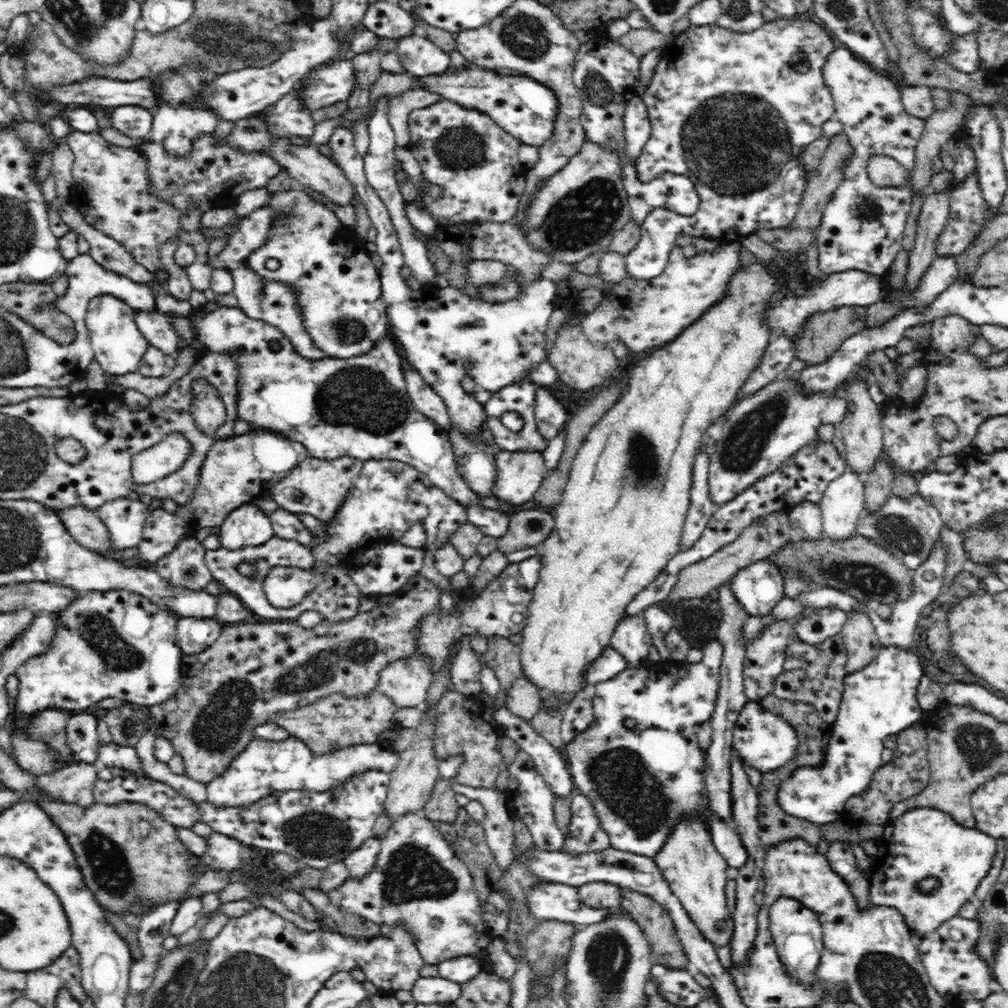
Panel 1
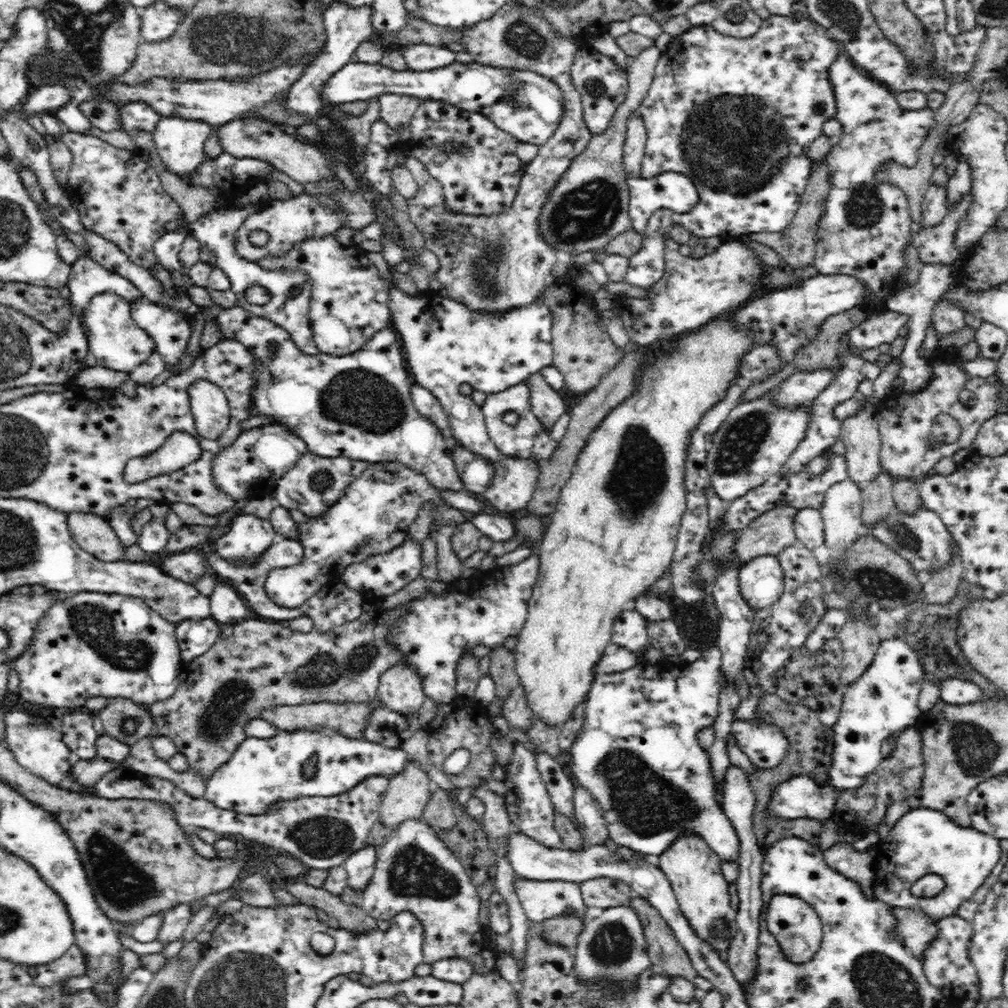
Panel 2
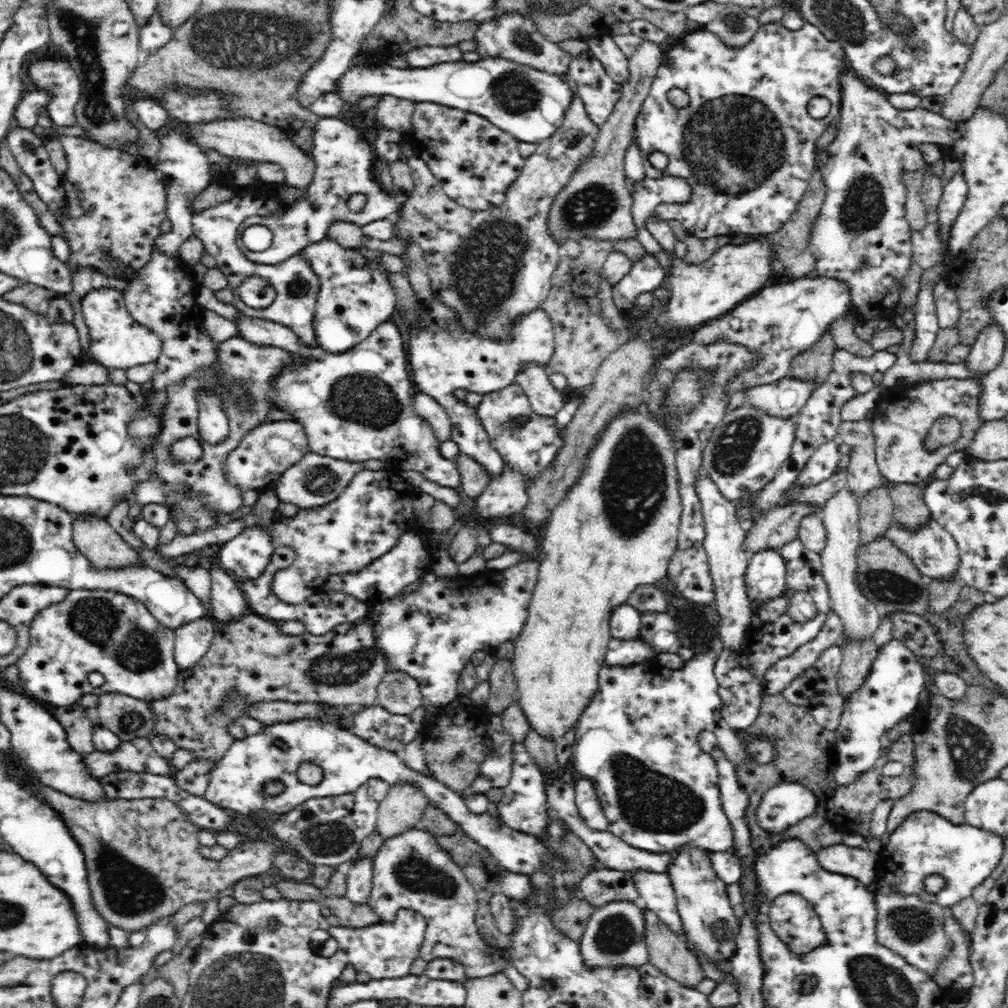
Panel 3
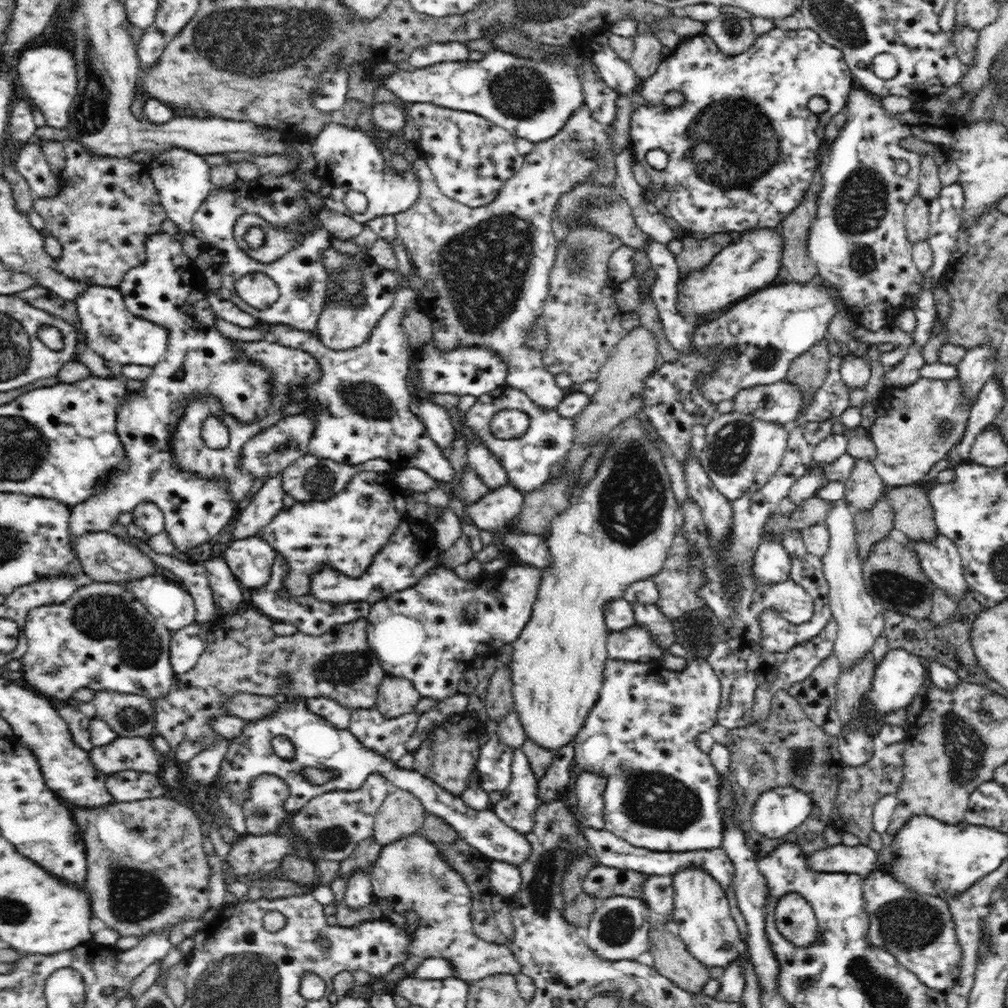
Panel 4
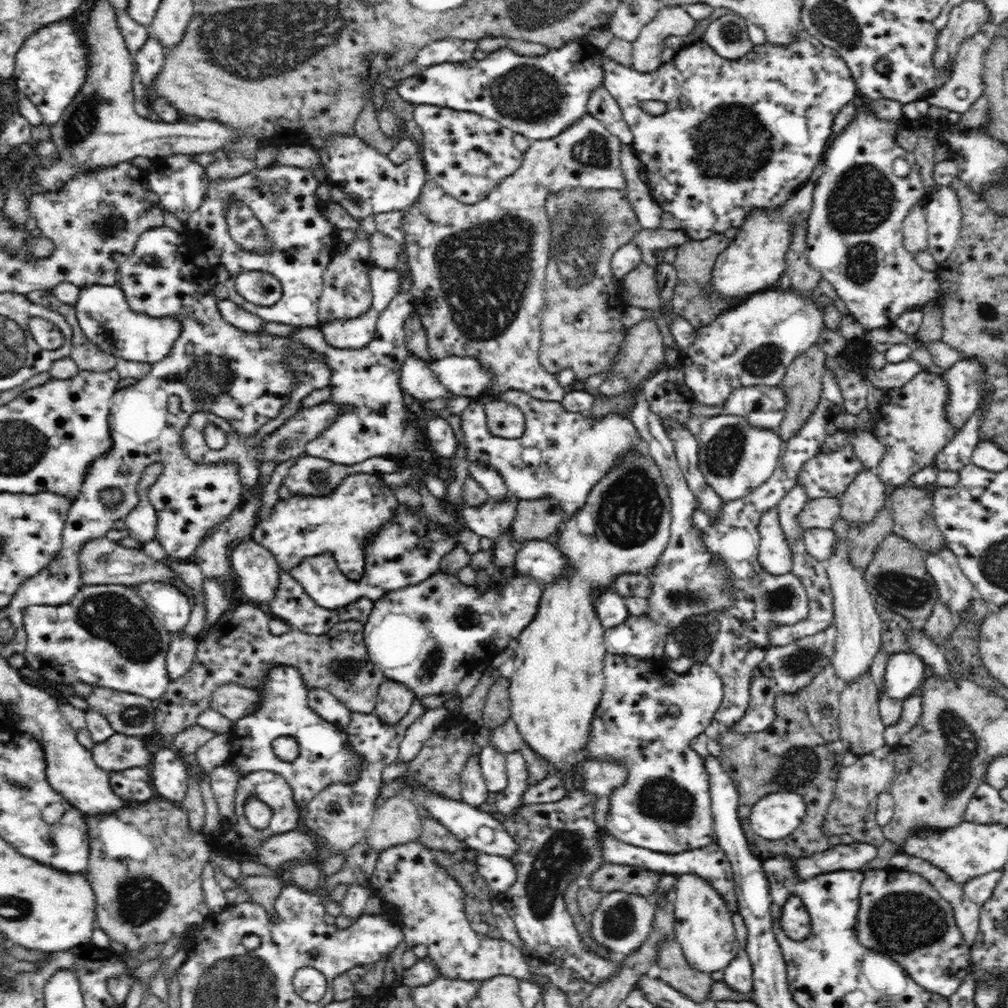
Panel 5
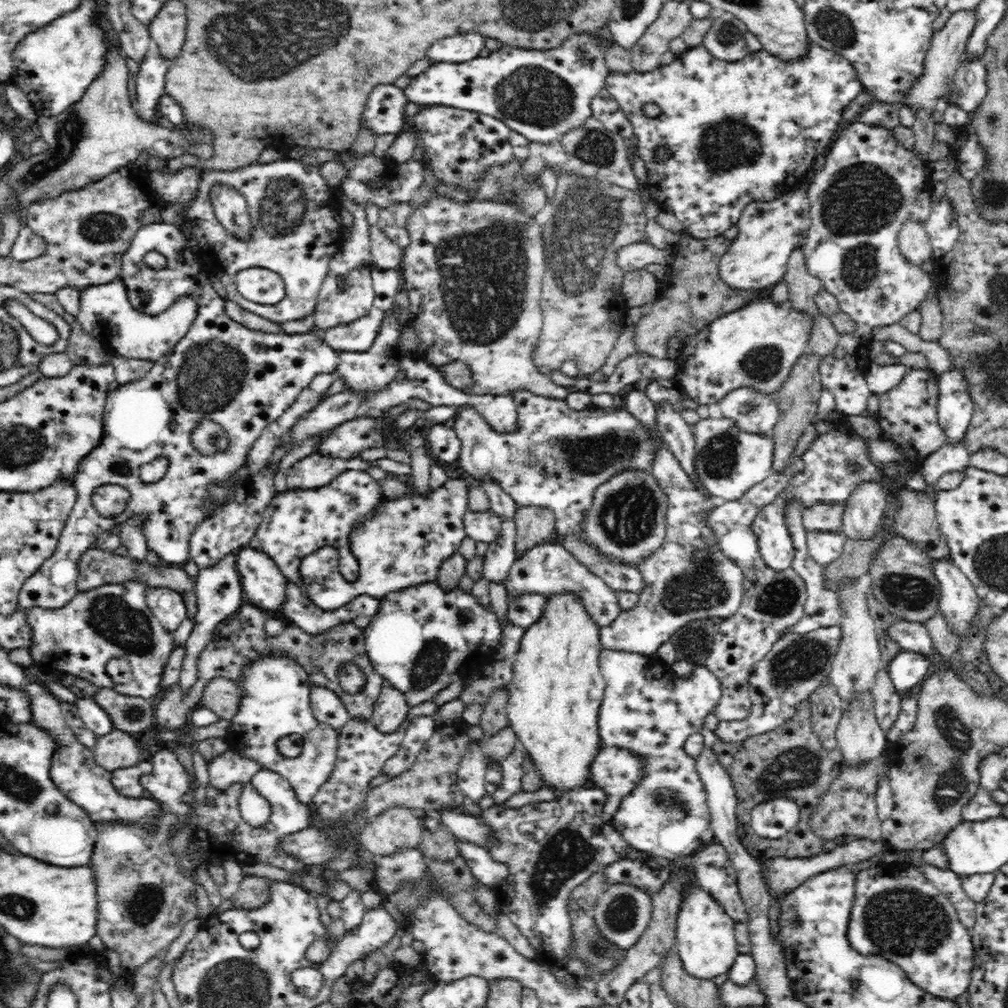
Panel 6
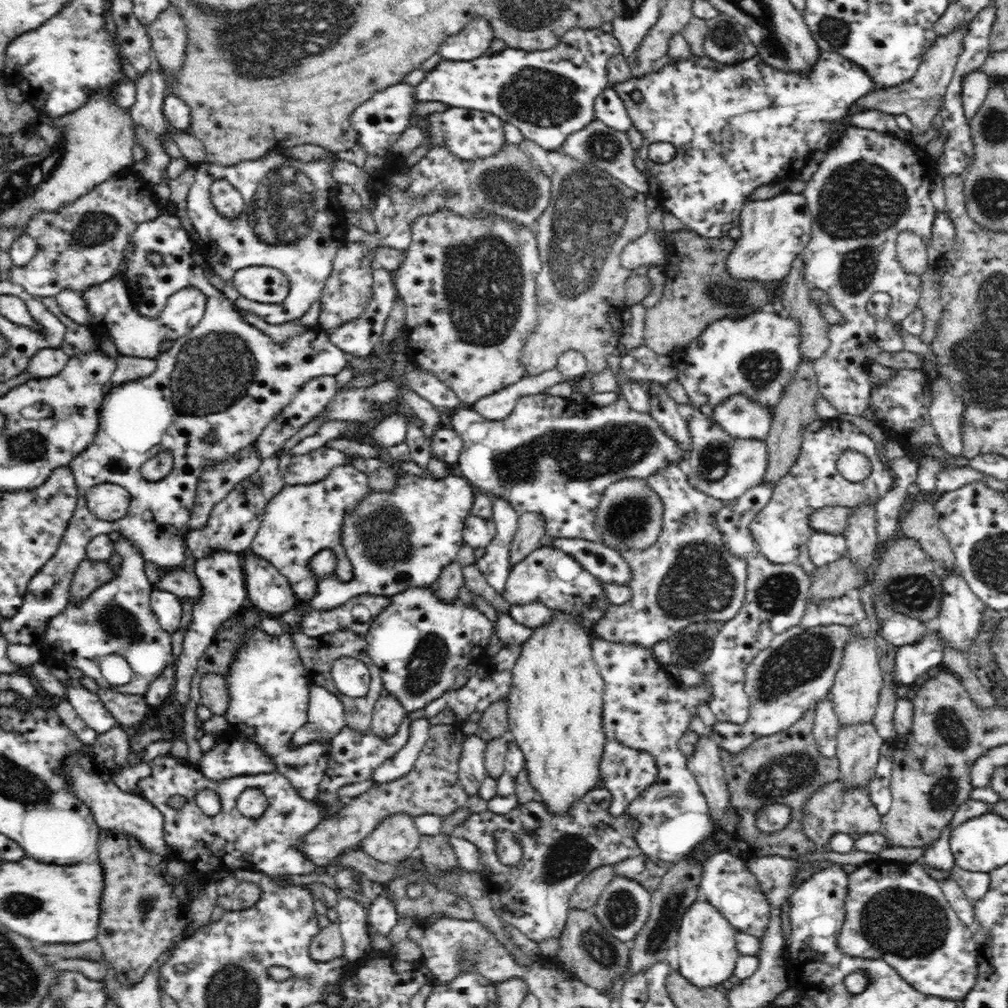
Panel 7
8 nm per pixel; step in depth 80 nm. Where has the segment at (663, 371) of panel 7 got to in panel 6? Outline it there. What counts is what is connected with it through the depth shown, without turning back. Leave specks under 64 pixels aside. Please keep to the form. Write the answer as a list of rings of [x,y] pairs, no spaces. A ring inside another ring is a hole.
[[[634,354],[618,362],[615,371],[602,383],[592,380],[589,376],[566,376],[560,369],[552,370],[547,374],[560,386],[574,386],[578,392],[589,395],[610,392],[618,394],[624,386],[634,385],[639,381],[646,382],[658,379],[671,379],[676,376],[679,368],[672,359],[654,358],[648,354]]]

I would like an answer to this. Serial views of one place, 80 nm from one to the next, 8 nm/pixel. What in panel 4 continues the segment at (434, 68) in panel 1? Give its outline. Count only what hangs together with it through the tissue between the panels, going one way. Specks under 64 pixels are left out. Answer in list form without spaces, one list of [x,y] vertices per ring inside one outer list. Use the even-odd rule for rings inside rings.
[[[434,42],[411,52],[409,62],[423,69],[441,62],[468,61],[470,49],[467,42]]]

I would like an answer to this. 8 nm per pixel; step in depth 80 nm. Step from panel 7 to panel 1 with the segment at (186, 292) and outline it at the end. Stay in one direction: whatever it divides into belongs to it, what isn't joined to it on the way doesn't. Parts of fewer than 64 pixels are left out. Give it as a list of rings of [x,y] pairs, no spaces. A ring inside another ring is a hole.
[[[102,293],[90,302],[85,325],[89,330],[95,358],[102,370],[110,374],[137,372],[140,361],[150,345],[135,324],[134,308],[112,293]]]

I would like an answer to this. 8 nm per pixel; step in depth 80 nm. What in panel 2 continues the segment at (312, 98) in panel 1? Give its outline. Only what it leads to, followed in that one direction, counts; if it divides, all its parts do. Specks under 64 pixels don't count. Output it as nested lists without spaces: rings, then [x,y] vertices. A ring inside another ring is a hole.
[[[456,61],[423,73],[411,69],[393,70],[380,63],[350,62],[328,80],[321,94],[334,105],[369,100],[383,94],[452,103],[460,110],[483,114],[518,141],[537,146],[548,142],[565,111],[561,88],[552,79],[528,70],[498,69],[478,62],[462,64]]]

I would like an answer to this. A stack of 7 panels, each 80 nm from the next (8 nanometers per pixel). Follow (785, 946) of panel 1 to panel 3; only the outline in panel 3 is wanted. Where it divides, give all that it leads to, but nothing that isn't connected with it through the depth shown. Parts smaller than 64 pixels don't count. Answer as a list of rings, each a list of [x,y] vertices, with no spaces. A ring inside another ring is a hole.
[[[787,893],[774,898],[769,908],[769,924],[793,953],[807,954],[826,943],[817,912],[798,894]]]

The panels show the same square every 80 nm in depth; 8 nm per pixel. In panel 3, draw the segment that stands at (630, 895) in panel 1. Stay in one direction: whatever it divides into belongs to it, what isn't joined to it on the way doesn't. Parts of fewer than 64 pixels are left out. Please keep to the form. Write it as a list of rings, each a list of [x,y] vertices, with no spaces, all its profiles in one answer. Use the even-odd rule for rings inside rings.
[[[645,909],[643,913],[645,918],[645,939],[647,951],[650,956],[649,962],[666,976],[679,982],[682,986],[696,989],[698,983],[707,976],[705,975],[705,970],[698,956],[690,950],[684,935],[674,933],[674,931],[651,910]]]

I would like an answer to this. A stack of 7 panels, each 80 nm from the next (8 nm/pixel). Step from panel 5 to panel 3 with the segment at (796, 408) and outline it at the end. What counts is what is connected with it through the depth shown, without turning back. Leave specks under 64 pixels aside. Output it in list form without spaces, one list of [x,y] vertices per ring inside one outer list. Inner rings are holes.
[[[826,332],[816,345],[793,358],[789,376],[821,385],[832,370],[832,358],[837,350],[833,336]]]

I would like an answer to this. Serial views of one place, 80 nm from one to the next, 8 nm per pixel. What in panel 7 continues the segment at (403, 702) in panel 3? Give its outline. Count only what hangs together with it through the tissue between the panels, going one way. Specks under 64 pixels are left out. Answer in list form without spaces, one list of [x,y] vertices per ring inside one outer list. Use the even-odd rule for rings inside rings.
[[[384,693],[374,706],[371,733],[376,737],[387,739],[396,734],[408,712],[394,695]]]

